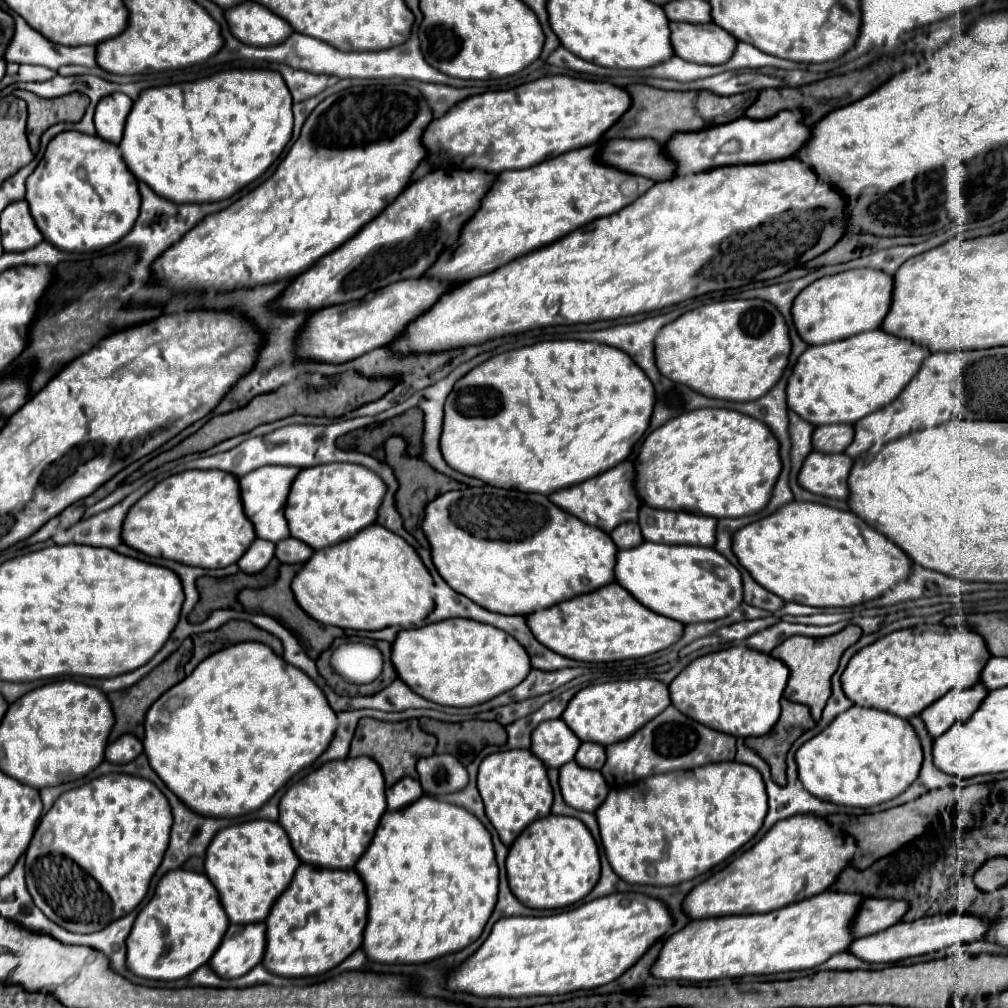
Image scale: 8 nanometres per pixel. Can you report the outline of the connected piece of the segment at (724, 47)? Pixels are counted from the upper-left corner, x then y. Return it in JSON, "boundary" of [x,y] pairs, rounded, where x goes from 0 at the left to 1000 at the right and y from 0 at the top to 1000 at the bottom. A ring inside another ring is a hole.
{"boundary":[[[665,23],[665,41],[669,55],[696,64],[720,63],[730,47],[730,39],[710,23]]]}

